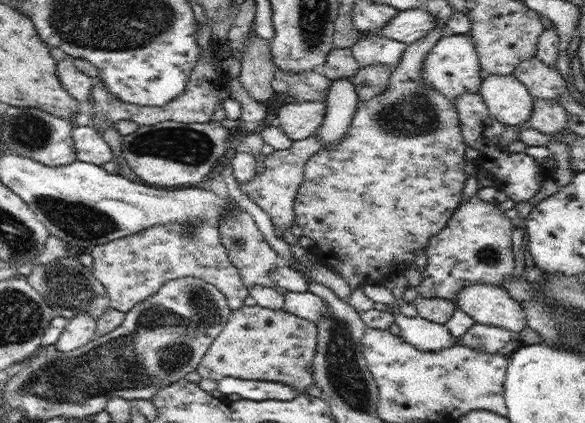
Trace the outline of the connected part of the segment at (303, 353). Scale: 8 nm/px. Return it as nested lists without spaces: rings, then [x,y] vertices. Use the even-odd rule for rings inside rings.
[[[259,304],[255,306],[243,306],[232,310],[228,322],[221,333],[211,344],[207,353],[197,366],[196,372],[203,379],[212,379],[215,382],[225,377],[239,377],[241,379],[253,379],[285,383],[297,393],[306,393],[307,388],[316,384],[313,377],[313,364],[318,342],[318,327],[316,323],[293,315],[281,309],[269,309]]]

